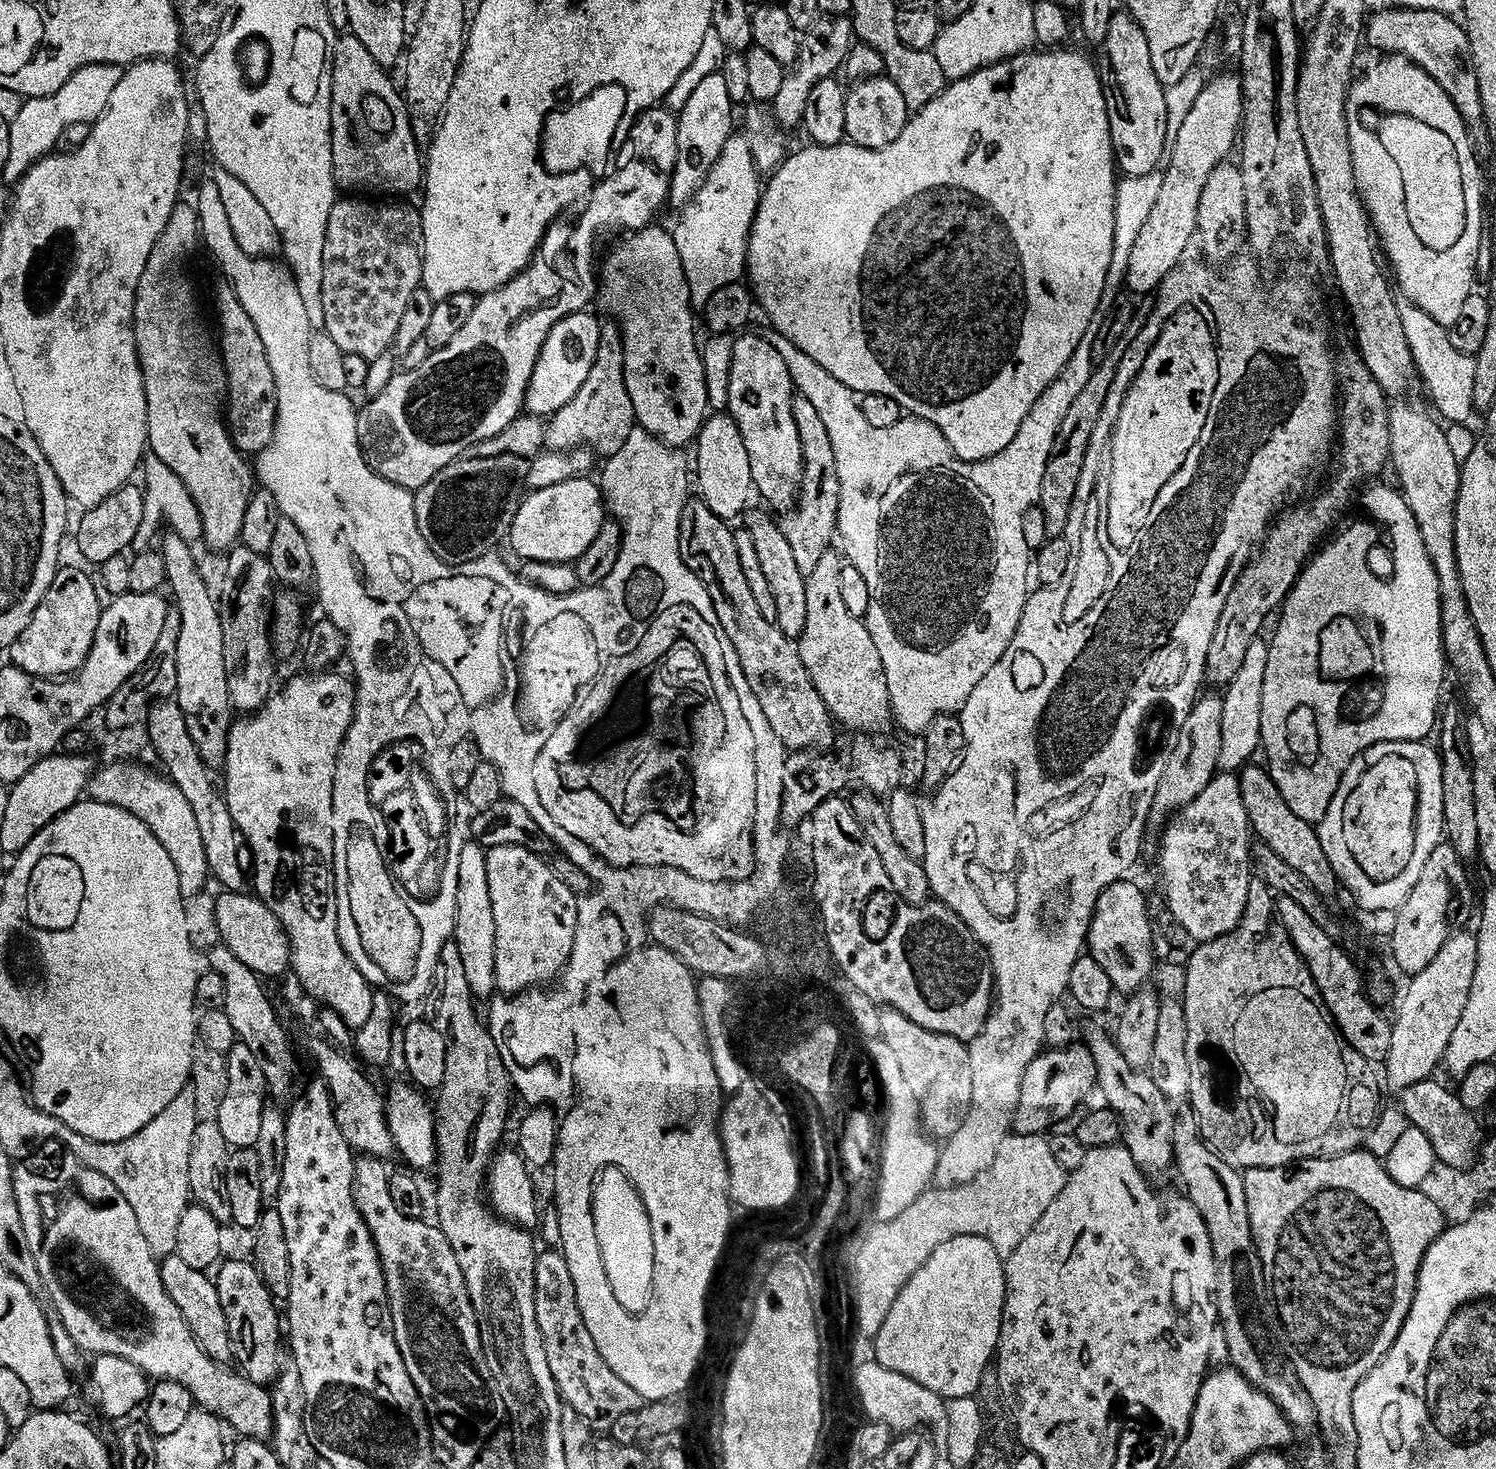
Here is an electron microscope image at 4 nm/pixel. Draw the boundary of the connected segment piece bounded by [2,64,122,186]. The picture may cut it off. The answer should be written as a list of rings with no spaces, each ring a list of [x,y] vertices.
[[[115,64],[86,66],[73,74],[70,82],[66,82],[62,90],[58,90],[58,94],[50,94],[46,98],[37,100],[25,99],[18,118],[10,122],[10,156],[2,173],[2,179],[9,186],[19,184],[20,179],[39,160],[43,160],[55,149],[58,138],[68,126],[78,123],[95,124],[107,110],[121,75],[121,69]]]

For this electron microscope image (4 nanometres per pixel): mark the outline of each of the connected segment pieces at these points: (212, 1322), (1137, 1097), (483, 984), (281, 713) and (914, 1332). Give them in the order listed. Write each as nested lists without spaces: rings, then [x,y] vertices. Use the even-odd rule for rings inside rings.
[[[177,1255],[163,1257],[160,1277],[166,1294],[170,1294],[174,1306],[178,1306],[178,1314],[182,1314],[190,1334],[194,1334],[204,1353],[217,1364],[227,1365],[229,1363],[227,1360],[231,1361],[234,1353],[230,1326],[226,1322],[226,1313],[223,1312],[222,1302],[218,1298],[215,1279],[208,1272],[194,1270],[194,1266],[182,1262],[182,1258]]]
[[[1092,1028],[1085,1036],[1083,1043],[1090,1050],[1096,1067],[1096,1084],[1104,1091],[1103,1102],[1119,1120],[1120,1136],[1123,1147],[1134,1158],[1138,1167],[1145,1173],[1164,1172],[1174,1164],[1172,1154],[1173,1121],[1168,1121],[1170,1101],[1158,1090],[1147,1071],[1132,1068],[1126,1058],[1122,1058],[1122,1050],[1118,1050],[1115,1039],[1108,1036],[1100,1028]]]
[[[468,842],[468,845],[465,843],[460,849],[454,942],[458,946],[458,954],[462,954],[462,967],[466,969],[466,982],[470,982],[470,990],[477,1001],[484,999],[487,1001],[496,992],[496,975],[494,974],[496,927],[494,926],[494,906],[490,902],[487,861],[488,853],[478,843]]]
[[[328,670],[323,674],[307,674],[308,676],[296,676],[284,689],[279,689],[278,694],[260,709],[259,712],[249,715],[247,718],[240,718],[228,729],[228,753],[225,754],[222,765],[224,772],[224,784],[222,782],[222,792],[228,802],[228,809],[234,818],[234,822],[240,828],[240,833],[244,835],[247,847],[250,849],[250,860],[256,863],[256,876],[254,872],[254,892],[263,900],[266,906],[282,922],[282,926],[288,935],[288,941],[292,947],[291,971],[301,979],[302,986],[305,987],[309,995],[316,1000],[317,1004],[329,1008],[332,1012],[337,1012],[339,1023],[345,1024],[349,1030],[362,1028],[370,1019],[370,1014],[374,1011],[375,991],[366,977],[360,973],[360,968],[354,966],[354,962],[346,953],[338,934],[338,906],[336,905],[336,876],[332,873],[334,866],[334,826],[338,820],[333,807],[334,772],[335,762],[338,758],[339,748],[346,738],[346,734],[352,725],[354,710],[356,709],[356,686],[347,675],[335,676],[335,671]]]
[[[959,1236],[934,1250],[934,1254],[898,1294],[881,1332],[874,1339],[875,1363],[905,1375],[946,1401],[975,1397],[982,1376],[993,1363],[1000,1346],[1004,1321],[1004,1299],[1008,1283],[1004,1277],[1005,1261],[986,1238]]]

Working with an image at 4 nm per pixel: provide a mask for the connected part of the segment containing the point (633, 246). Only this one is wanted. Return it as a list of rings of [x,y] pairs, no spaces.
[[[649,226],[625,235],[612,248],[608,257],[603,257],[602,271],[598,276],[598,300],[604,303],[620,319],[618,325],[622,333],[624,349],[624,377],[630,402],[634,406],[636,423],[650,435],[680,450],[683,444],[690,445],[700,435],[706,417],[709,415],[706,374],[701,345],[696,345],[696,320],[692,317],[694,307],[679,258],[673,233],[667,228]]]

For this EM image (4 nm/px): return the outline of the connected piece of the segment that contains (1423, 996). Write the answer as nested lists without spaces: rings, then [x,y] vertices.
[[[1453,931],[1452,937],[1438,950],[1434,960],[1407,981],[1404,993],[1396,1000],[1396,1020],[1391,1021],[1392,1037],[1386,1060],[1388,1084],[1396,1088],[1397,1093],[1437,1075],[1436,1067],[1439,1069],[1443,1065],[1450,1038],[1454,1038],[1454,1030],[1458,1030],[1458,1022],[1462,1022],[1462,1010],[1466,1010],[1466,1002],[1474,986],[1478,942],[1471,931],[1460,931]]]

